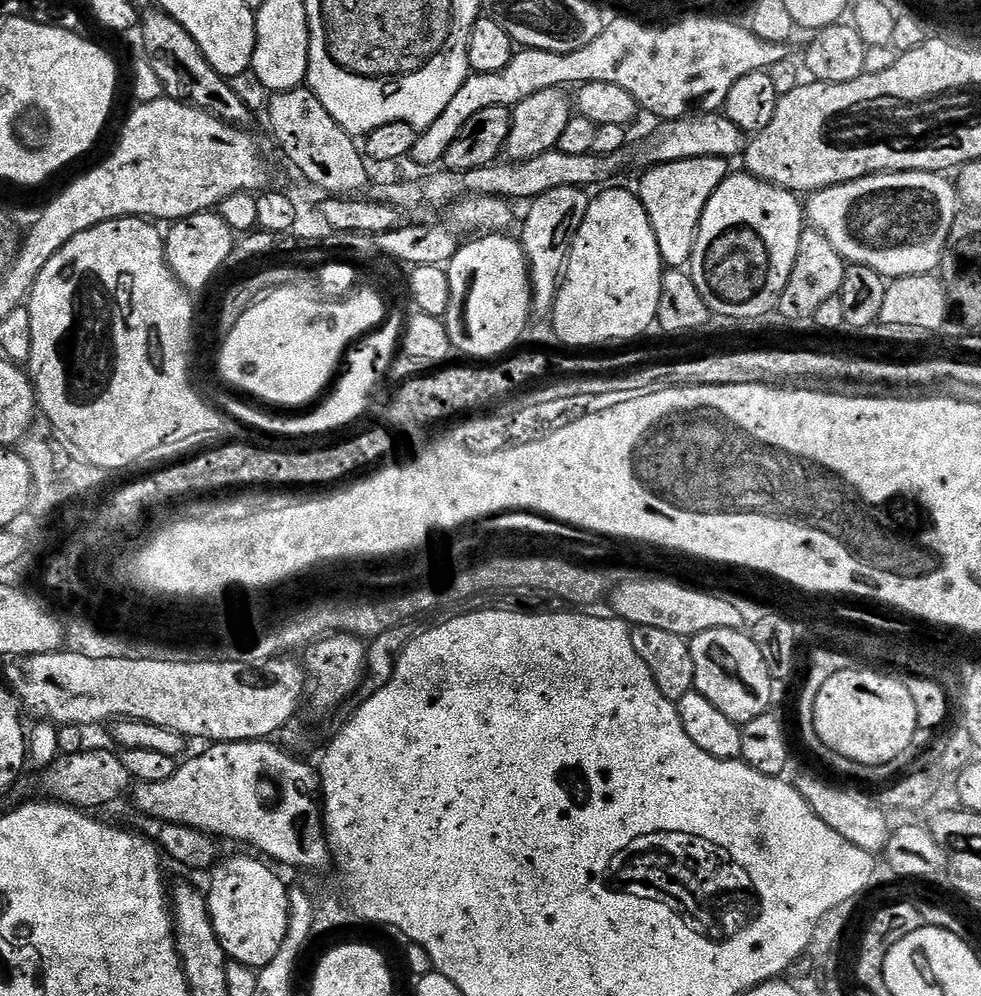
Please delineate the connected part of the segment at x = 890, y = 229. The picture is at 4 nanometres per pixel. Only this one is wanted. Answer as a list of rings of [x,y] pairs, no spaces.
[[[879,172],[876,176],[863,176],[854,182],[811,193],[806,200],[806,220],[848,264],[866,266],[889,281],[932,274],[940,267],[948,235],[958,215],[957,191],[948,178],[938,172]]]

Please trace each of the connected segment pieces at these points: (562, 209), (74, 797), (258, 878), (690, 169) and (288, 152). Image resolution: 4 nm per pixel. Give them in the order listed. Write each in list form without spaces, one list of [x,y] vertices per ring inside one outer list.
[[[558,186],[558,190],[550,190],[527,205],[528,217],[524,220],[524,229],[518,233],[518,239],[528,259],[528,277],[532,280],[532,311],[537,317],[547,317],[551,313],[556,290],[564,275],[564,266],[568,263],[569,245],[582,226],[582,218],[586,218],[589,199],[585,189]]]
[[[92,748],[89,752],[64,755],[57,755],[36,780],[37,790],[44,795],[41,797],[49,801],[70,804],[81,810],[96,810],[92,808],[104,808],[107,804],[114,803],[124,791],[125,795],[133,787],[134,779],[115,751],[112,753],[104,748]]]
[[[232,856],[217,861],[209,873],[212,889],[207,889],[206,899],[208,913],[225,956],[229,961],[259,970],[274,962],[274,954],[282,950],[288,929],[290,888],[279,880],[267,863],[254,858]]]
[[[690,158],[682,162],[666,162],[655,164],[647,169],[640,180],[638,195],[646,214],[650,218],[650,226],[654,226],[654,238],[658,238],[658,250],[662,254],[668,268],[683,269],[691,265],[694,254],[694,242],[698,238],[698,230],[702,222],[702,214],[706,210],[706,202],[718,190],[718,186],[730,175],[729,161],[722,158]]]
[[[301,86],[294,90],[275,93],[275,95],[269,99],[266,109],[266,117],[267,116],[268,124],[272,127],[272,136],[280,143],[280,148],[284,151],[285,158],[288,159],[314,187],[321,188],[322,191],[328,192],[324,194],[331,194],[336,198],[348,198],[353,194],[363,193],[360,191],[362,191],[364,187],[366,187],[365,189],[369,187],[369,165],[366,163],[357,141],[349,136],[346,129],[338,126],[338,122],[334,122],[330,110],[326,110],[326,106],[322,106],[322,102],[318,102],[318,98],[312,92],[311,88]]]

